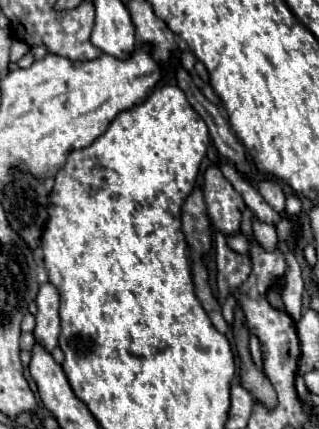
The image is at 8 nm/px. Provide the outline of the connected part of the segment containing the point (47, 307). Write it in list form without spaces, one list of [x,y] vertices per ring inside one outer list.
[[[43,283],[39,287],[37,295],[37,327],[35,327],[35,339],[37,345],[41,345],[45,351],[53,351],[57,347],[59,337],[59,293],[51,283]]]

